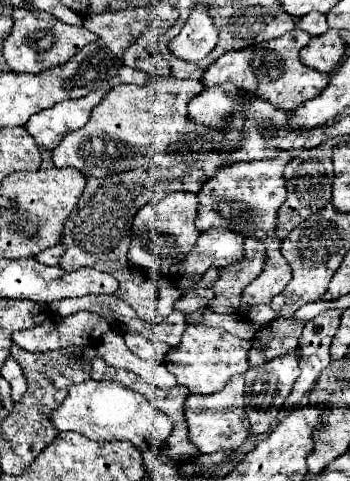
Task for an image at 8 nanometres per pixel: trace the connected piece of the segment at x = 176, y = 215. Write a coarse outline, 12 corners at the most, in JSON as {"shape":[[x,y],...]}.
{"shape":[[169,193],[133,217],[127,259],[163,271],[199,239],[195,193]]}

